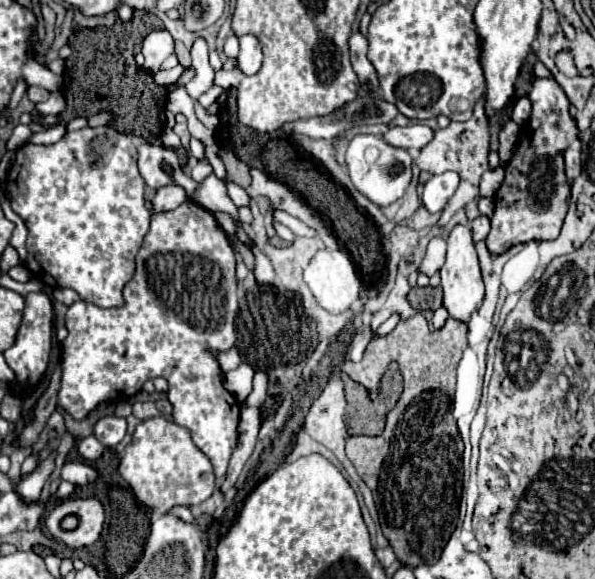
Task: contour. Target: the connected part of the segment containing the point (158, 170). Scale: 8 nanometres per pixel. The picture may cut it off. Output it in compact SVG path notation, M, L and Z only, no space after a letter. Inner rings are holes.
M143 143L137 147L137 151L139 151L139 173L149 187L161 189L171 183L179 183L179 187L185 189L189 199L199 189L199 183L183 173L179 157L173 149Z

